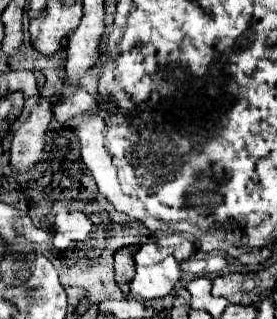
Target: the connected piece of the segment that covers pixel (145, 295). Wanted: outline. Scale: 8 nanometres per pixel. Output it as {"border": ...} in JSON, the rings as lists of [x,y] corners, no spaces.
{"border":[[[169,255],[161,263],[149,267],[137,267],[137,273],[131,281],[131,293],[141,299],[157,299],[171,293],[171,289],[181,279],[181,269],[177,259]]]}

